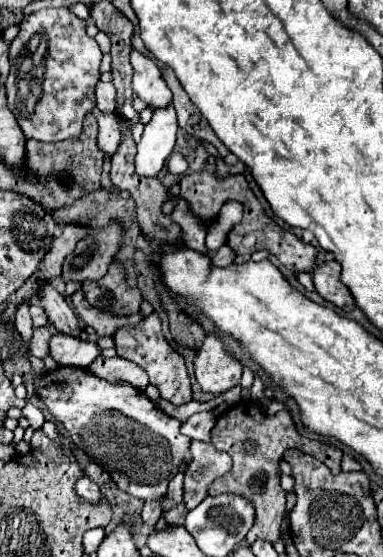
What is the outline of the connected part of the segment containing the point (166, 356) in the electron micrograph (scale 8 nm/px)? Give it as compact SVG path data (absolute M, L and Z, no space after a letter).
M152 313L150 317L142 319L138 327L134 329L118 329L118 333L114 335L116 341L116 351L120 357L138 363L150 377L150 383L154 387L160 389L160 395L164 399L168 399L174 405L182 405L192 401L192 387L190 387L190 377L186 373L186 365L184 365L184 357L180 353L176 353L168 341L162 335L162 327L160 327L160 319L156 317L156 313Z

